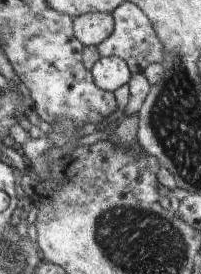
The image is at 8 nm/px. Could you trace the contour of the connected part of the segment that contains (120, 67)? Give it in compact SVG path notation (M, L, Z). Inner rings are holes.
M113 55L101 57L91 72L96 85L107 92L121 88L123 84L128 84L129 79L132 78L127 61Z

